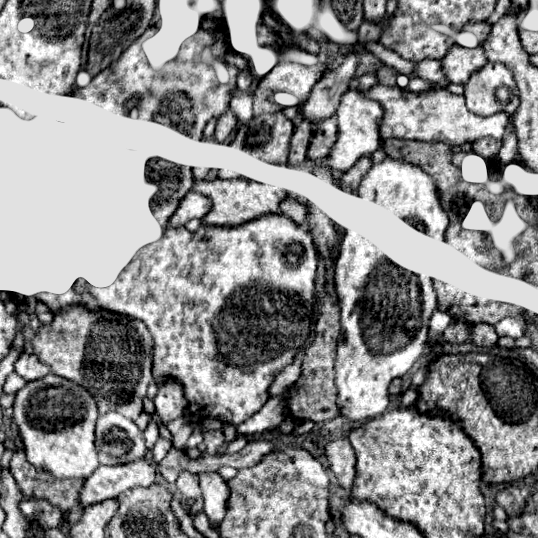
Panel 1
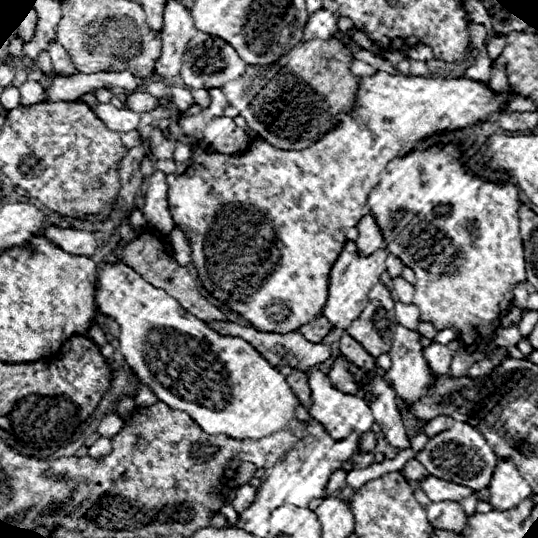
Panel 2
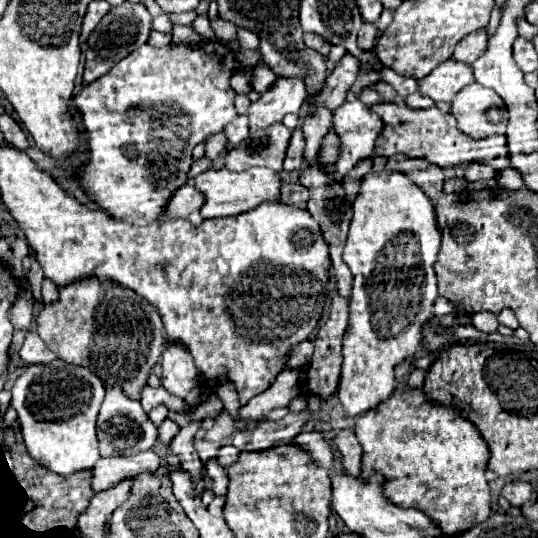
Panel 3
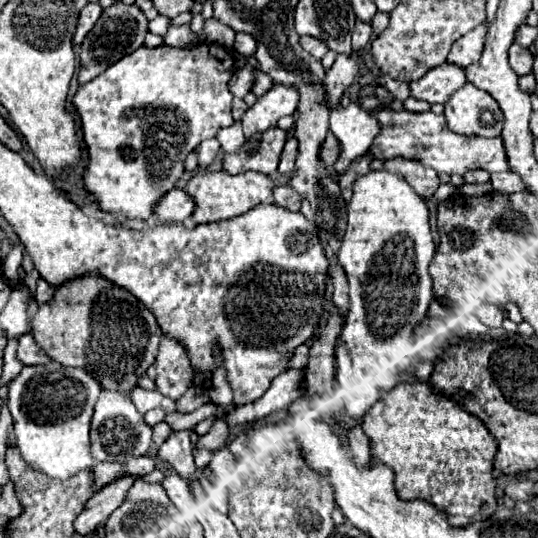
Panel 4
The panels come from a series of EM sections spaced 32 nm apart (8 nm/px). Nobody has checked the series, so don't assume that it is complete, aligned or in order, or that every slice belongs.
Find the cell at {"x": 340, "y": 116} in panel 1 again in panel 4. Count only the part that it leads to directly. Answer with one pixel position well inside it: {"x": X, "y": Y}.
{"x": 355, "y": 126}

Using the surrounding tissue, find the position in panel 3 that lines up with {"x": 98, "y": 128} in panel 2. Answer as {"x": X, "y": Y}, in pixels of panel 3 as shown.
{"x": 237, "y": 488}

